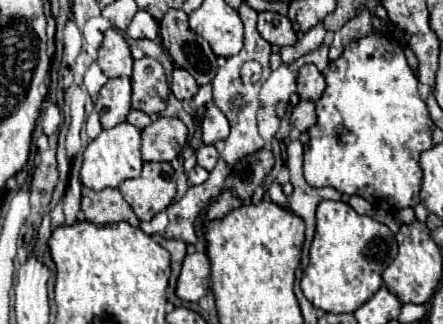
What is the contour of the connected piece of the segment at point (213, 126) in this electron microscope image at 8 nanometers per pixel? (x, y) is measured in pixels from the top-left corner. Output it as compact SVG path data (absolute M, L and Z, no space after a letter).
M210 105L206 109L206 115L204 115L204 121L202 121L202 133L204 133L204 143L206 145L212 145L216 143L218 139L226 139L228 137L228 119L226 115L216 107L216 105Z

